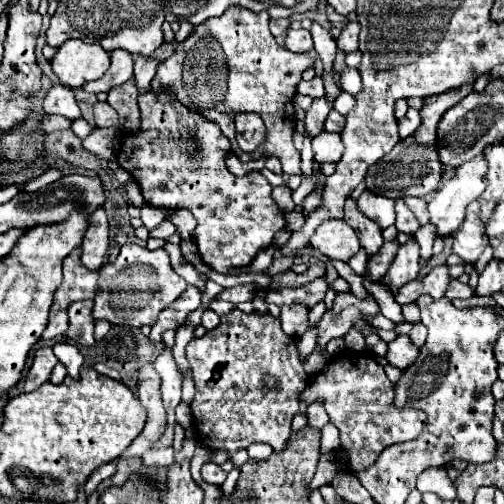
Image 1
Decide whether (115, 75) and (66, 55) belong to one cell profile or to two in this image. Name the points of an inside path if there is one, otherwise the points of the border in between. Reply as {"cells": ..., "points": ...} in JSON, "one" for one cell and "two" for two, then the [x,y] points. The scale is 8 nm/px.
{"cells":"two","points":[[83,88],[85,84],[88,84],[88,82],[101,79],[106,73],[106,71],[108,71],[111,64],[110,54]]}

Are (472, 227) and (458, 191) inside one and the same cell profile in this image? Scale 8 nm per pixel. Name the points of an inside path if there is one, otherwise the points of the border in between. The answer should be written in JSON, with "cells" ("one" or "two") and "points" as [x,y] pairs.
{"cells":"two","points":[[452,236],[464,222],[465,210],[468,208],[468,205],[471,205],[472,201],[478,200]]}

